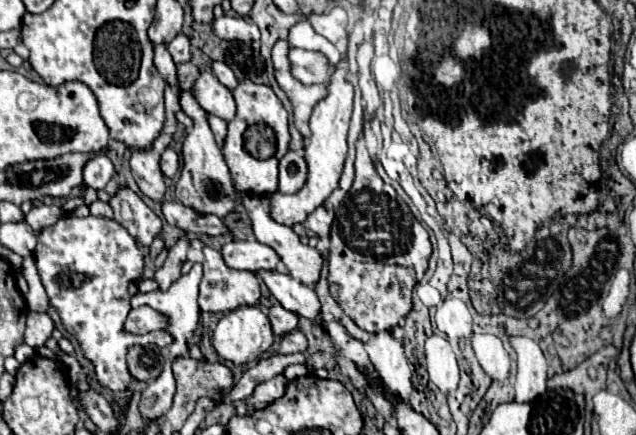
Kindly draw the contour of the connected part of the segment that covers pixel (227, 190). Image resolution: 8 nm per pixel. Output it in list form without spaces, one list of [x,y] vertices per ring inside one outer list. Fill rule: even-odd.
[[[193,88],[179,90],[181,110],[193,120],[193,128],[187,132],[187,136],[183,140],[183,150],[181,150],[183,170],[181,170],[179,182],[175,184],[175,198],[181,204],[191,206],[201,214],[215,214],[219,218],[225,218],[233,210],[233,206],[237,202],[237,190],[235,190],[231,172],[229,172],[229,168],[225,164],[223,152],[217,146],[217,142],[213,138],[213,132],[209,128],[207,112],[199,106],[199,102],[195,102],[195,96],[191,94],[191,90]]]

